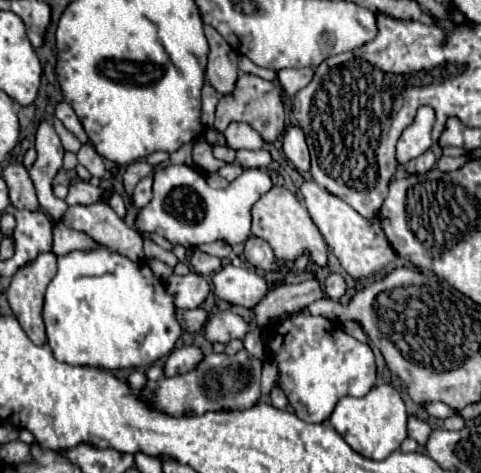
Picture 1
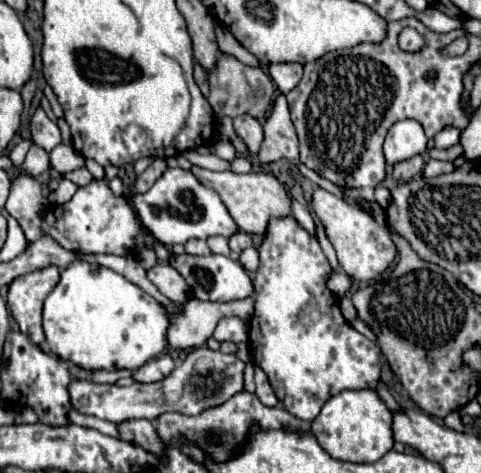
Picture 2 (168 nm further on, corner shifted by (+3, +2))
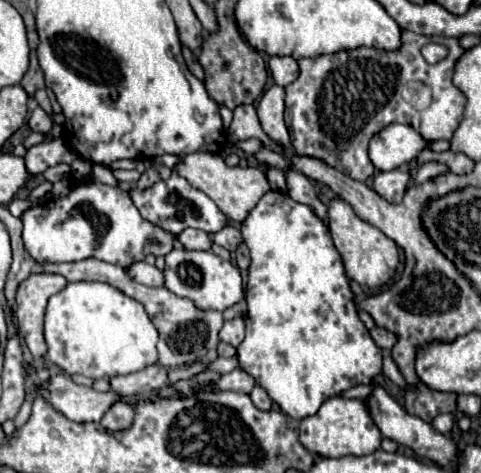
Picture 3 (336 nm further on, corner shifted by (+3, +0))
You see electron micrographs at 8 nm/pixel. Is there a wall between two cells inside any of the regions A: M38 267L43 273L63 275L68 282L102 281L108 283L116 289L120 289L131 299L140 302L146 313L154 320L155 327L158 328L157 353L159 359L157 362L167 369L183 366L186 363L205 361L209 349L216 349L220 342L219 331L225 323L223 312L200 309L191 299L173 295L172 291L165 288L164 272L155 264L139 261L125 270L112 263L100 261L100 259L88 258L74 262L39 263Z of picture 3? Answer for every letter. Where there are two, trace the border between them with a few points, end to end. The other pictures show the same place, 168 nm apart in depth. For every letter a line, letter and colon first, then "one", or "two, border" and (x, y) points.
A: two, border (124, 270), (131, 278), (142, 284), (164, 287)

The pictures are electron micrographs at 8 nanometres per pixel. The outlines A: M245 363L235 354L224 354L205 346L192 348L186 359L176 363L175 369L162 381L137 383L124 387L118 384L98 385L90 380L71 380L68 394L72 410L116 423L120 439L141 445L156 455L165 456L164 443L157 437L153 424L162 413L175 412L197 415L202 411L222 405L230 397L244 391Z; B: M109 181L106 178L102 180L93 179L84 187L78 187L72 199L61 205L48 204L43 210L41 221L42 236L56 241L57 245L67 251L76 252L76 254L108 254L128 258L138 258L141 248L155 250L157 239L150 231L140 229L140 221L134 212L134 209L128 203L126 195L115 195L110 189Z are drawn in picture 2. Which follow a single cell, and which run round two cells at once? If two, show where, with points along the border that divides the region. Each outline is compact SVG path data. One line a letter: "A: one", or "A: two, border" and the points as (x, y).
A: two, border (153, 423), (147, 418), (141, 417), (128, 418), (118, 424)
B: one

